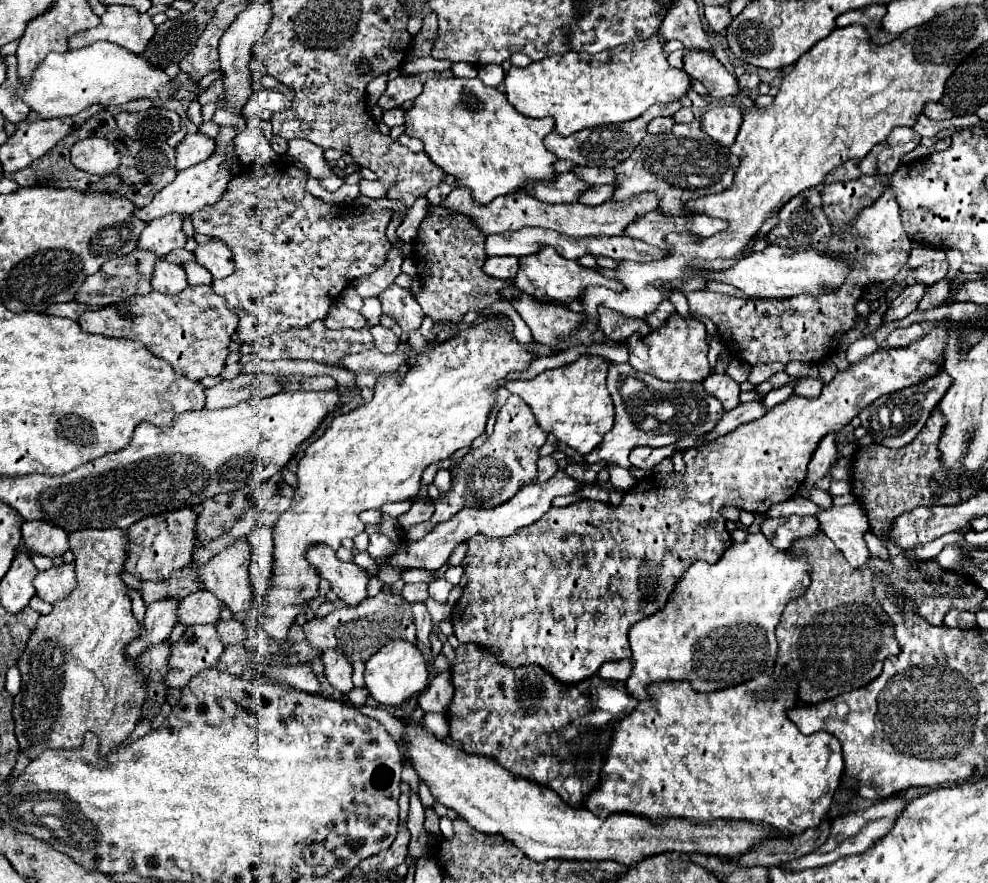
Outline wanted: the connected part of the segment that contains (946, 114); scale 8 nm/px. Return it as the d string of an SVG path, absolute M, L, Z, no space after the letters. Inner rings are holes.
M926 103L924 105L924 113L934 121L942 121L942 119L950 119L952 117L952 111L948 107L944 107L942 103Z

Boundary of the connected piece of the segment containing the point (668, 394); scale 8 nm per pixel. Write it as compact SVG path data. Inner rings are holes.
M612 363L608 369L608 391L616 407L616 423L604 437L600 449L584 455L588 463L606 461L630 467L628 455L638 445L666 447L686 435L702 435L712 431L726 413L714 395L708 395L702 383L664 383L652 375L638 373L630 363Z

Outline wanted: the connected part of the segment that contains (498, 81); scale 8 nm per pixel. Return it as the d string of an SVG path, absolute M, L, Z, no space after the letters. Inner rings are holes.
M484 65L478 67L478 79L492 87L502 87L504 81L504 69L500 65Z

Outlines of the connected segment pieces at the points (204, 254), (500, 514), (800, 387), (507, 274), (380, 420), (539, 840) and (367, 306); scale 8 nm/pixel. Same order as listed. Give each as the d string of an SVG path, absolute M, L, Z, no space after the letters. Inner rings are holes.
M212 237L208 243L202 243L194 251L196 261L210 271L214 279L224 279L234 271L232 249L222 241Z
M556 471L556 475L544 483L534 483L534 485L524 485L512 499L508 499L508 503L496 505L492 509L472 509L472 507L464 507L460 509L452 519L438 523L426 537L418 539L418 541L400 541L396 553L392 557L388 557L386 561L378 561L378 567L388 565L388 567L398 567L402 571L406 569L424 569L424 571L436 571L440 569L450 553L454 551L454 547L466 539L470 539L476 533L484 533L488 537L504 537L504 535L512 535L516 533L520 527L532 525L534 521L538 521L548 509L554 497L558 495L570 495L576 493L578 489L578 481L574 481L572 477L568 477L564 471Z
M804 377L804 379L798 379L798 385L794 389L796 395L800 397L806 397L806 399L816 399L820 395L824 387L824 381L818 377L818 379L812 379L812 377Z
M488 257L482 271L486 275L498 277L498 279L512 279L518 269L518 257Z
M484 319L482 323L460 331L456 337L436 343L428 351L420 353L414 365L408 367L402 381L398 379L398 371L380 375L374 385L374 397L370 401L358 405L350 413L334 417L324 435L308 445L304 457L298 463L298 487L292 499L292 507L284 511L274 525L274 589L266 595L268 609L262 623L262 629L272 643L266 651L262 651L262 655L292 651L288 645L284 645L288 627L294 623L300 611L298 605L316 597L320 577L304 559L306 549L312 543L326 543L334 551L338 551L342 539L356 537L364 531L364 523L358 519L362 511L380 509L386 503L406 501L414 497L420 489L420 477L428 465L450 457L462 447L470 447L470 443L486 431L486 421L500 389L498 381L502 381L508 373L528 371L532 361L538 359L538 355L532 353L530 347L538 345L538 341L520 343L514 333L506 331L502 319Z
M406 725L404 739L408 743L408 751L402 757L408 757L422 781L428 783L434 799L450 809L454 809L460 817L464 817L476 831L482 833L500 833L504 839L512 841L518 849L522 849L530 859L546 861L546 859L578 859L578 861L616 861L622 865L632 865L644 857L678 851L678 853L704 853L704 855L724 855L736 857L748 853L756 843L764 839L784 839L780 831L772 831L764 827L764 823L746 823L746 821L712 821L712 823L692 823L692 819L644 819L642 815L632 813L612 813L606 819L600 819L592 811L584 807L572 807L560 799L548 787L540 787L528 779L512 775L504 771L494 759L482 755L470 755L460 751L458 747L446 745L436 739L430 731L420 725Z
M378 297L364 299L364 307L362 307L362 311L360 311L360 313L366 317L366 321L368 321L368 327L374 327L374 325L378 325L378 321L380 321L380 315L382 315L382 311L380 311L380 299L378 299Z

